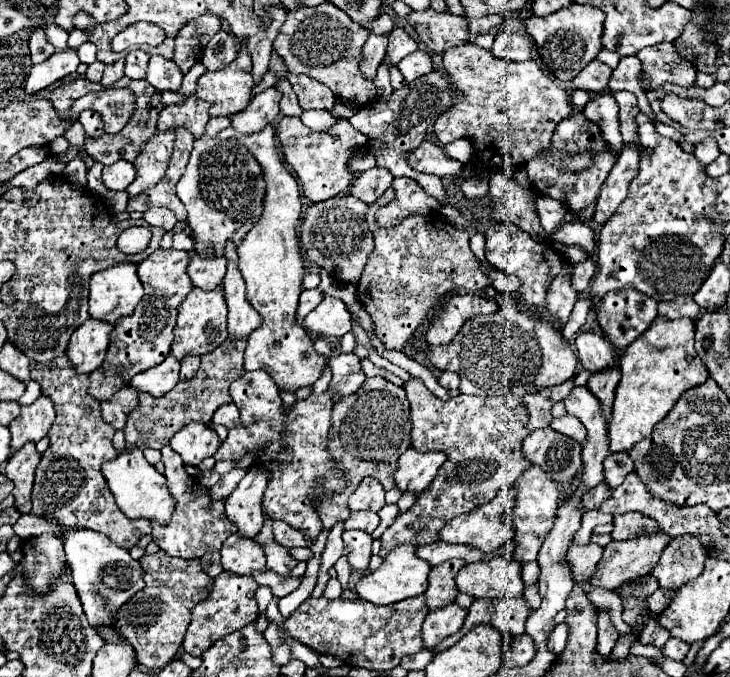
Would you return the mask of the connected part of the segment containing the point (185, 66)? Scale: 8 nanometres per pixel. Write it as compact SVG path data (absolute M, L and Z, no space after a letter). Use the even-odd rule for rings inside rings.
M200 16L192 22L186 22L174 40L174 62L180 66L180 70L186 74L204 52L204 46L210 42L210 38L220 30L220 18L216 16Z

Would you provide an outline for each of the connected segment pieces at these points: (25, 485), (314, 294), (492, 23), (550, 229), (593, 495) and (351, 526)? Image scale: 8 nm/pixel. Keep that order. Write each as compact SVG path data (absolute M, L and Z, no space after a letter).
M28 442L20 450L16 450L8 462L4 474L14 482L14 498L16 498L16 508L24 514L32 510L32 484L34 484L34 470L40 462L40 454L36 450L34 442Z
M314 288L314 290L302 290L300 302L298 302L298 312L296 312L296 322L302 324L302 320L306 318L306 314L312 312L318 306L318 302L322 302L322 298L324 296L320 294L318 288Z
M484 16L484 18L468 18L468 28L472 36L486 34L502 22L502 16Z
M540 196L536 200L536 210L538 210L538 216L540 216L544 230L550 236L556 232L560 222L566 218L566 206L562 202L556 202L554 198L548 198L548 196Z
M602 482L600 486L594 486L592 490L588 490L586 494L584 494L584 498L582 498L582 504L584 504L584 510L586 512L590 512L590 510L598 510L600 508L600 504L604 502L604 500L608 500L610 498L610 488Z
M352 512L344 522L344 530L364 530L372 534L378 526L380 518L376 512Z

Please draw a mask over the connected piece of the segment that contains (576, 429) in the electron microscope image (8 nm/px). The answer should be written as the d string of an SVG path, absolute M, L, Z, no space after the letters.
M564 416L564 418L554 418L552 424L550 424L552 430L564 434L564 436L570 436L578 442L584 442L586 438L586 430L582 426L582 422L578 418L572 418L572 416Z

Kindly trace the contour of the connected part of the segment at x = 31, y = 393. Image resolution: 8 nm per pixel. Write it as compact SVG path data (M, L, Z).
M30 380L30 382L26 384L24 396L22 396L18 402L20 402L20 404L32 404L32 400L36 400L38 396L40 396L40 384L34 382L34 380Z

